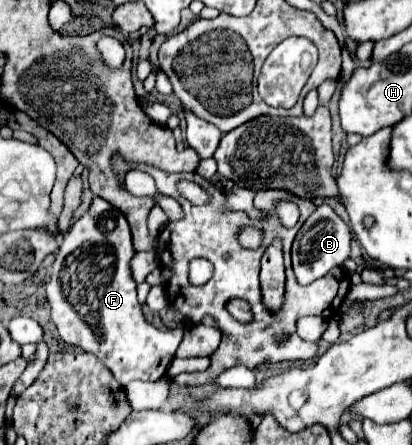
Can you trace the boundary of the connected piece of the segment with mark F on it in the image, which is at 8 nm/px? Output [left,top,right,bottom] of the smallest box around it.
[45,197,185,387]

